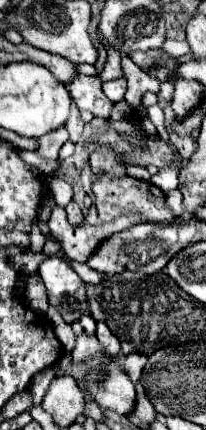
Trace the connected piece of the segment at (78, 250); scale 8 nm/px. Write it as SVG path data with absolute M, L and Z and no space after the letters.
M59 205L53 207L49 217L51 235L61 241L67 259L79 263L87 263L87 257L91 257L89 253L93 253L99 247L99 241L103 241L103 237L111 237L111 233L129 229L135 223L139 223L139 217L123 215L111 223L99 223L99 225L83 223L79 227L71 227L65 217L65 209Z

